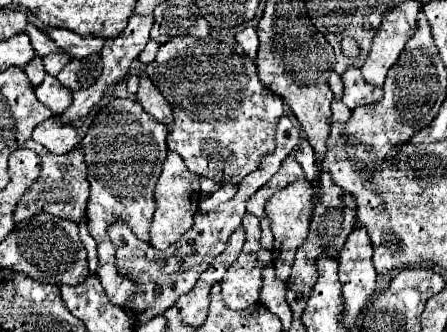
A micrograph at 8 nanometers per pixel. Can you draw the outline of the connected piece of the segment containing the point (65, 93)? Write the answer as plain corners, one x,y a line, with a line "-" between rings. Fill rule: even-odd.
52,75
44,77
44,83
36,89
36,97
40,103
44,103
46,107
50,107
56,115
64,113
70,107
72,101
72,91
62,87
60,81

